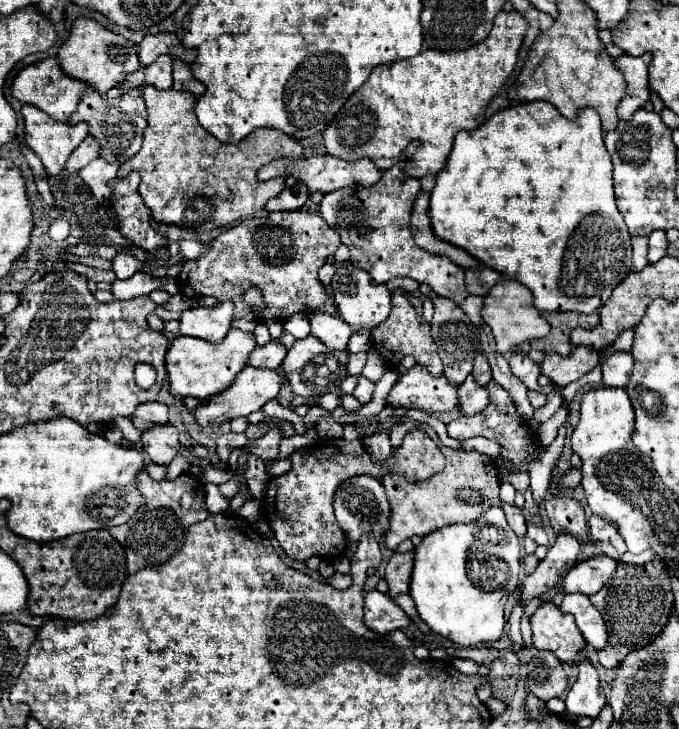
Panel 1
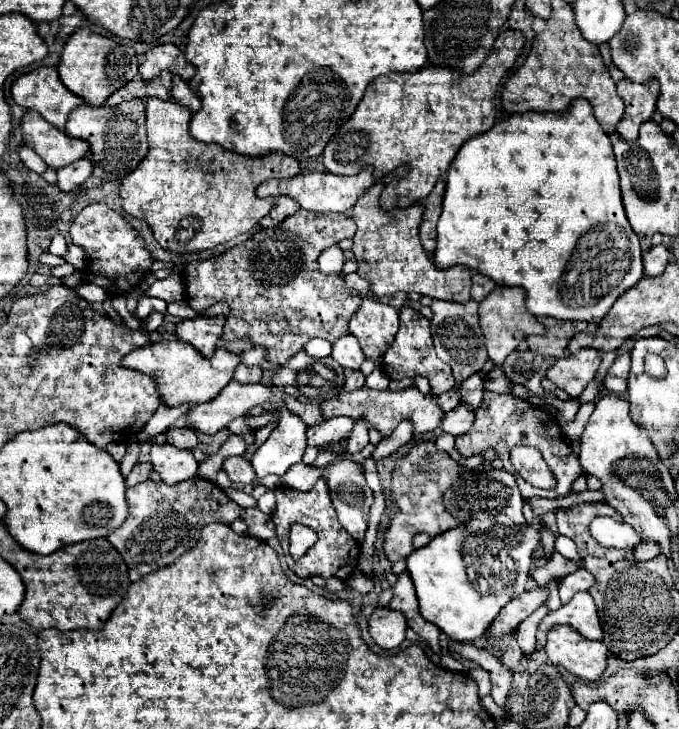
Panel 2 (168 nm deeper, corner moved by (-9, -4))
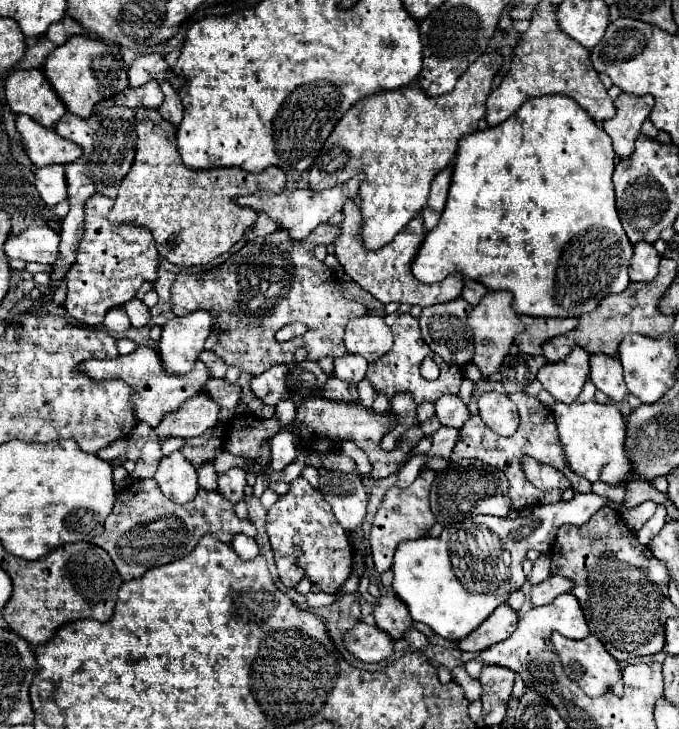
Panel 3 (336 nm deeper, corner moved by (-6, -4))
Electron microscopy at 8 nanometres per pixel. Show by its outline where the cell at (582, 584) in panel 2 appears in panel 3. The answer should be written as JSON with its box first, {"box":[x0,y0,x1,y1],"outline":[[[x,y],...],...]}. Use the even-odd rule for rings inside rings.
{"box":[531,577,573,607],"outline":[[[549,577],[545,581],[541,581],[539,585],[531,585],[531,605],[539,607],[539,605],[549,605],[553,603],[555,595],[561,595],[561,593],[567,593],[571,591],[573,583],[569,579],[563,579],[563,577]]]}

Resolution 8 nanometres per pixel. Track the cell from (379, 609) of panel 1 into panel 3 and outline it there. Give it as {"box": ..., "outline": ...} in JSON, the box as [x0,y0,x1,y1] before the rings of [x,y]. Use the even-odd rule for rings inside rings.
{"box":[343,621,393,663],"outline":[[[359,621],[351,631],[343,633],[345,649],[363,663],[379,663],[393,653],[393,641],[375,625]]]}

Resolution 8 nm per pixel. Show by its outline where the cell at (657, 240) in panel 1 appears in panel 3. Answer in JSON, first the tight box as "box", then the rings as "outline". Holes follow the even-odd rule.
{"box":[629,243,659,281],"outline":[[[637,243],[633,247],[631,267],[629,267],[629,279],[631,281],[653,281],[659,271],[659,253],[651,243]]]}

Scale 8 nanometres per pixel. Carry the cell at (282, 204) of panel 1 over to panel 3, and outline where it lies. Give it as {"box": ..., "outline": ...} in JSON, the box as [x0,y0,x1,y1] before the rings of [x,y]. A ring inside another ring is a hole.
{"box":[245,213,279,241],"outline":[[[259,213],[259,217],[257,217],[257,221],[255,221],[255,225],[251,227],[251,229],[247,229],[245,231],[245,237],[247,237],[247,241],[253,241],[255,237],[263,237],[263,235],[269,235],[269,233],[273,233],[273,231],[277,231],[279,227],[277,227],[277,223],[275,221],[271,221],[269,217],[265,217],[263,213]]]}

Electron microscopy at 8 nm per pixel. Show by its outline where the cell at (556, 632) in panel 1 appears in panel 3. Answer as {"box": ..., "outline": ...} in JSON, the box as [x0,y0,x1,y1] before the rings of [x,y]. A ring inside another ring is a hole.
{"box":[551,633,623,697],"outline":[[[553,633],[551,641],[553,641],[553,647],[555,647],[569,679],[573,679],[589,697],[597,697],[597,695],[603,695],[607,691],[611,691],[615,695],[623,695],[621,665],[615,657],[611,657],[611,653],[607,653],[603,643],[599,639],[595,639],[595,635],[589,635],[581,641],[575,641],[575,639],[567,639],[559,633]]]}

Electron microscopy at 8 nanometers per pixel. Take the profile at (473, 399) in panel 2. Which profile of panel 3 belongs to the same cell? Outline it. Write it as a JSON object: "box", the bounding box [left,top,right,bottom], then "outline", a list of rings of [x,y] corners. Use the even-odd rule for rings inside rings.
{"box":[435,395,467,429],"outline":[[[443,395],[435,401],[435,417],[441,425],[459,429],[467,421],[467,405],[457,395]]]}

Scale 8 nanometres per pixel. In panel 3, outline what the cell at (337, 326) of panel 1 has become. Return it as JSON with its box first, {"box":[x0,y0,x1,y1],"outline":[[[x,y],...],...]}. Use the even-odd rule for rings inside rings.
{"box":[335,353,367,385],"outline":[[[345,353],[343,357],[335,359],[335,377],[343,379],[345,383],[357,385],[359,381],[363,381],[365,373],[367,373],[367,361],[361,355]]]}

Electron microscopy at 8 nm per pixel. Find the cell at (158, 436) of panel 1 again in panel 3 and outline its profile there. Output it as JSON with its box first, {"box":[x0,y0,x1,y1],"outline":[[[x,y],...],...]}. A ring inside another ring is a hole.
{"box":[155,451,199,505],"outline":[[[179,451],[161,459],[155,481],[161,487],[163,495],[179,505],[189,503],[199,493],[197,471]]]}

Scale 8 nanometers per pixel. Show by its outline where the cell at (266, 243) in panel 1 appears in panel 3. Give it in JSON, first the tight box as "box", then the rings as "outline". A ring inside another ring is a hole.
{"box":[171,225,367,375],"outline":[[[321,225],[319,229],[315,229],[307,239],[303,239],[301,243],[293,243],[291,239],[287,239],[289,235],[285,231],[275,231],[267,237],[255,239],[245,243],[237,253],[233,253],[225,263],[221,263],[219,267],[211,269],[211,271],[203,271],[203,273],[179,273],[173,287],[171,287],[171,311],[177,317],[183,317],[187,313],[193,313],[197,309],[209,311],[213,321],[211,327],[219,329],[219,337],[217,343],[213,347],[213,353],[225,361],[227,365],[239,367],[245,373],[251,375],[259,375],[263,371],[267,371],[269,367],[273,367],[275,363],[293,363],[295,361],[295,351],[305,347],[307,349],[307,359],[309,361],[319,361],[323,357],[341,357],[345,353],[343,347],[343,331],[349,319],[355,319],[359,315],[367,315],[367,307],[345,299],[341,293],[339,283],[335,281],[333,273],[321,263],[317,261],[317,257],[313,255],[313,249],[317,245],[329,245],[333,243],[333,239],[339,235],[339,227],[331,227],[327,225],[327,233],[323,231],[325,225]],[[287,323],[305,323],[309,329],[303,337],[295,337],[287,343],[277,343],[275,341],[275,333],[285,327]]]}

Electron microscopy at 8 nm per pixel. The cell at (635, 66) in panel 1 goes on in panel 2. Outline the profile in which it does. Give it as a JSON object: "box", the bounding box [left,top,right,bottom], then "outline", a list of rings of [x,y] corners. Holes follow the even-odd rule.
{"box":[616,77,660,139],"outline":[[[652,77],[646,83],[634,83],[630,79],[622,79],[616,83],[618,95],[626,103],[626,111],[622,121],[618,123],[618,135],[622,139],[636,139],[638,127],[644,121],[650,121],[656,111],[656,99],[660,93],[660,83]]]}

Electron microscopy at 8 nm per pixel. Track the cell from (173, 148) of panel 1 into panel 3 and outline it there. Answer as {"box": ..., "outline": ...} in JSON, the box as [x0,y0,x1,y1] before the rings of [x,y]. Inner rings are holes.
{"box":[109,107,285,267],"outline":[[[141,107],[135,113],[135,163],[119,185],[109,221],[113,225],[129,223],[149,229],[159,255],[173,265],[191,267],[211,263],[215,257],[227,253],[257,221],[257,213],[239,207],[237,197],[251,195],[257,189],[281,193],[285,187],[285,173],[279,167],[269,167],[261,173],[249,173],[237,167],[207,171],[189,169],[181,163],[175,127],[165,121],[157,109]]]}

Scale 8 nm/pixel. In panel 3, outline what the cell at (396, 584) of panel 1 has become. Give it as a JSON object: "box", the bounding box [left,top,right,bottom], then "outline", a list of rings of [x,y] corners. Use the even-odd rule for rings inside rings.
{"box":[373,595,413,641],"outline":[[[395,595],[379,597],[373,617],[377,627],[385,631],[393,641],[401,639],[401,635],[411,627],[411,621],[413,621],[407,607]]]}

